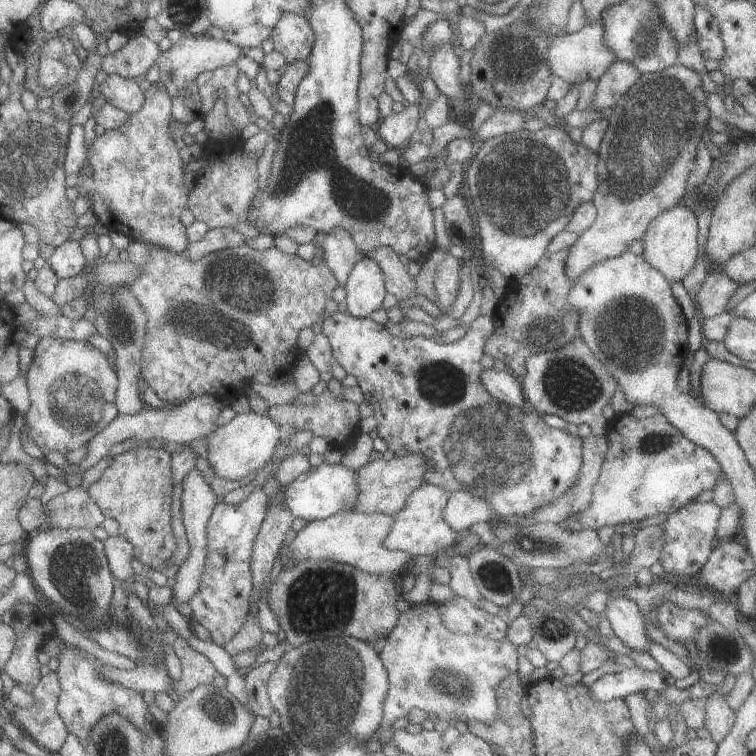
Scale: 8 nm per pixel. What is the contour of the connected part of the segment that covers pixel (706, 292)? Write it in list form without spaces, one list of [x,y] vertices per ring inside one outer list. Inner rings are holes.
[[[722,270],[708,272],[696,297],[697,310],[704,318],[726,311],[728,301],[738,287],[740,284],[732,281]]]

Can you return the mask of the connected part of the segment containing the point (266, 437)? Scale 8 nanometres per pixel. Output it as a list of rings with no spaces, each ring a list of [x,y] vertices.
[[[254,411],[238,413],[229,423],[218,427],[214,434],[208,437],[210,467],[216,476],[228,482],[242,480],[252,472],[272,463],[278,445],[286,442],[286,435],[286,430],[274,422],[268,413],[264,416]]]

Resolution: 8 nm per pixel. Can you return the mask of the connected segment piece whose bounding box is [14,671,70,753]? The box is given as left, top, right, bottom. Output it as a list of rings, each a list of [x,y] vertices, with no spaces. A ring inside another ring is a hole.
[[[46,671],[34,689],[36,704],[30,708],[17,707],[14,719],[40,746],[48,751],[61,752],[69,737],[69,728],[59,713],[63,688],[60,675]]]

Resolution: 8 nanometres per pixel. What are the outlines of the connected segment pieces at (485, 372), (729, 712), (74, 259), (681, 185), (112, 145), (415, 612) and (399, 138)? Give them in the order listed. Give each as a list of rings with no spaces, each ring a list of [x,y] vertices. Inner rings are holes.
[[[496,367],[482,369],[481,383],[494,398],[519,409],[529,408],[521,381],[509,370],[498,370]]]
[[[719,691],[707,696],[705,704],[705,720],[703,727],[710,732],[710,738],[718,744],[733,727],[736,713],[726,702],[725,696]]]
[[[68,241],[57,247],[48,264],[52,265],[61,279],[78,276],[91,267],[81,241]]]
[[[674,64],[660,72],[644,73],[638,79],[638,82],[634,83],[630,87],[630,90],[612,107],[612,116],[609,116],[609,128],[606,129],[604,138],[597,150],[597,157],[599,160],[597,166],[599,185],[597,193],[591,200],[597,210],[596,220],[594,220],[582,234],[578,235],[577,241],[569,248],[569,253],[565,260],[565,275],[571,283],[575,283],[578,280],[578,277],[588,267],[597,265],[603,260],[618,256],[621,252],[626,251],[628,245],[630,245],[633,240],[641,238],[654,218],[659,214],[662,214],[665,210],[679,204],[682,196],[684,196],[687,190],[687,176],[690,174],[690,170],[692,170],[693,167],[692,162],[695,159],[697,144],[701,140],[704,129],[706,130],[708,118],[710,117],[709,110],[705,105],[707,94],[701,89],[701,84],[701,76],[695,70],[692,70],[690,67],[685,67],[684,65]]]
[[[160,80],[147,91],[147,101],[142,110],[131,115],[129,121],[119,129],[106,131],[95,138],[87,158],[91,174],[81,174],[76,188],[81,195],[91,197],[91,208],[99,216],[100,222],[112,232],[121,231],[131,240],[138,239],[166,247],[175,253],[184,253],[192,243],[189,230],[182,222],[182,214],[188,208],[191,197],[191,188],[185,179],[185,162],[180,156],[180,146],[169,133],[172,120],[173,98]]]
[[[431,600],[412,604],[404,611],[397,628],[387,639],[381,655],[390,672],[391,689],[385,702],[385,720],[376,738],[386,729],[392,728],[395,720],[408,716],[414,709],[436,714],[441,720],[462,728],[468,721],[478,721],[490,726],[497,720],[496,687],[501,680],[516,673],[519,667],[515,644],[506,640],[495,641],[488,637],[454,632],[447,627],[438,603]]]
[[[410,104],[401,113],[392,113],[380,124],[380,138],[384,139],[390,148],[403,150],[418,130],[420,115],[422,114],[419,104]]]

